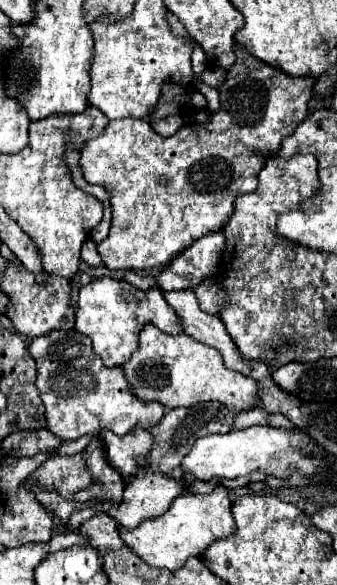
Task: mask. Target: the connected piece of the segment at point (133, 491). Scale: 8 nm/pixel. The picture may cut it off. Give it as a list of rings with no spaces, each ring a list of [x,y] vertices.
[[[146,470],[146,472],[140,472],[140,476],[134,476],[134,478],[130,480],[130,484],[124,486],[124,498],[122,498],[122,502],[120,502],[118,506],[110,504],[108,500],[94,500],[94,502],[88,500],[88,502],[84,502],[84,504],[76,504],[76,510],[74,510],[74,514],[70,516],[68,528],[70,528],[70,530],[76,530],[84,520],[88,520],[88,518],[90,518],[94,512],[98,512],[98,510],[112,514],[120,526],[124,526],[124,528],[134,528],[140,520],[156,518],[156,516],[164,514],[164,512],[170,508],[172,500],[178,498],[178,496],[182,496],[182,494],[190,494],[190,488],[188,488],[188,484],[186,484],[184,480],[178,480],[178,478],[174,478],[174,476],[166,476],[166,474],[160,474],[160,472],[150,472],[150,470]]]

